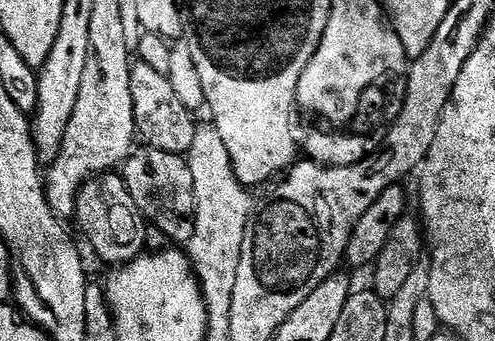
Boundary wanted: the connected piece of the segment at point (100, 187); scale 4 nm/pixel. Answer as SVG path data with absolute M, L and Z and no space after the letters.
M115 171L93 175L92 179L82 185L76 199L74 224L84 231L89 246L108 263L108 266L129 264L135 256L145 251L144 239L149 232L145 217L140 215L123 175Z

